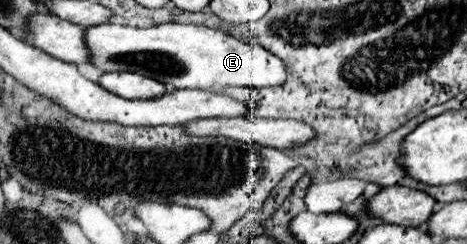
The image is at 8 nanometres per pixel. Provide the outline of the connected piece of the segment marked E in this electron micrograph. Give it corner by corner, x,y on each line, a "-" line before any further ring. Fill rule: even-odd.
103,23
85,29
85,41
91,51
91,63
101,71
135,71
155,77
165,85
199,85
175,89
209,89
225,87
277,87
285,83
287,63
261,45
241,41
217,29
203,25
163,23
147,29

